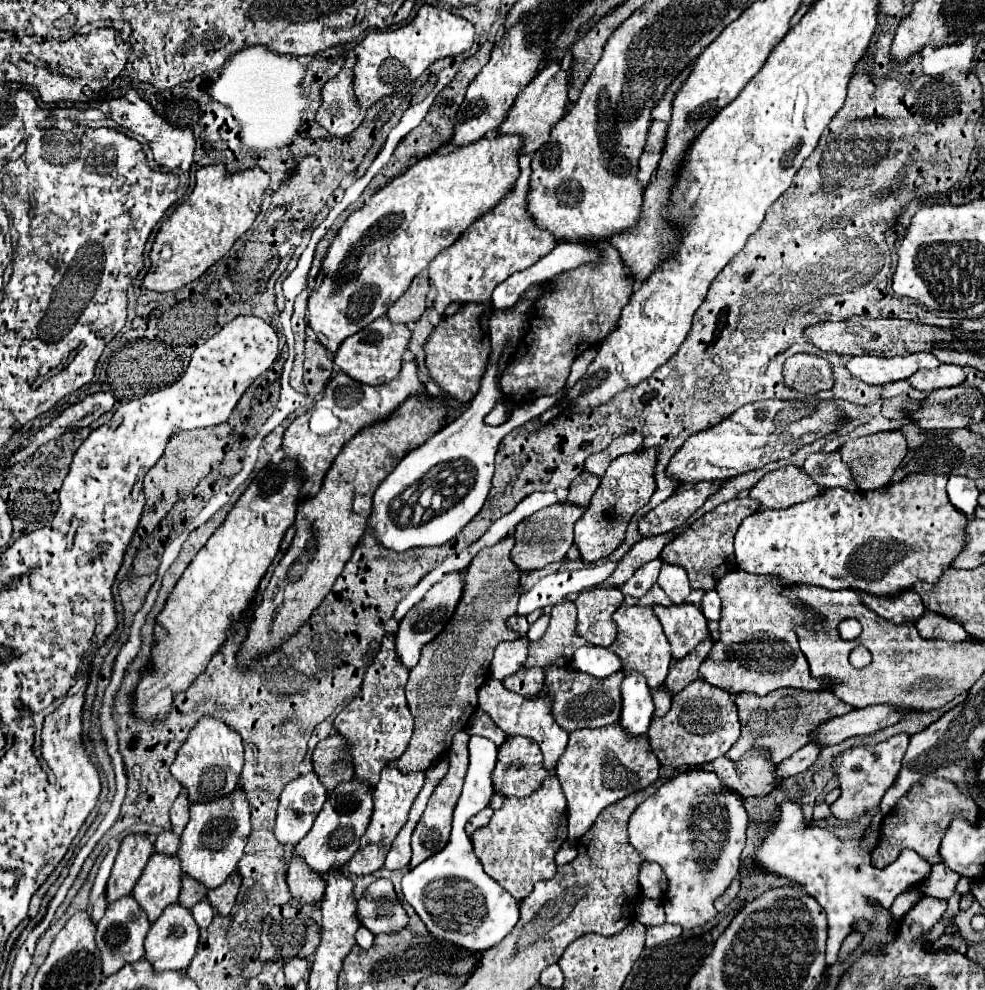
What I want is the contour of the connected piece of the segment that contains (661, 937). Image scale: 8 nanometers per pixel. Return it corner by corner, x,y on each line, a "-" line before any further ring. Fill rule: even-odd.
661,924
657,928
647,928
647,946
657,946
665,940
677,938
681,934
681,926
677,924

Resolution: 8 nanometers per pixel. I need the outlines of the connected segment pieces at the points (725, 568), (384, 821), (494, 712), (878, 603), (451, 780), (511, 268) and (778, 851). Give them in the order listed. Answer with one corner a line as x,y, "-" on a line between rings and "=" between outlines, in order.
735,498
731,502
725,502
717,506
715,510
703,514
697,522
693,522
683,534
679,534
673,542
665,546
665,552
661,552
661,560
669,564
679,564
687,570
691,588
695,590
715,590
717,580
723,578
723,574
735,570
735,554
733,554
733,536
743,522
743,518
751,516
759,508
759,500
753,498
=
391,766
383,768
381,780
375,786
375,810
373,810
373,816
371,816
371,824
369,824
367,832
361,836
359,850
353,854
353,858
347,864
347,870
351,874
357,874
357,876
373,874
383,866
385,856
387,856
395,836
399,834
399,830
407,822
407,814
409,814
409,808
411,808
413,800
417,798
419,790
423,788
423,780
425,780
423,772
401,774
397,768
391,768
=
489,678
479,690
479,708
491,716
491,720
507,734
507,736
523,736
539,744
543,752
543,768
553,772
557,760
567,748
567,732
553,724
553,716
549,716
549,704
545,700
528,700
521,695
503,688
503,684
495,678
=
913,590
901,592
897,600
885,600
885,596
865,596
863,592
857,592
857,594
861,596
861,600
865,600
867,608
873,608
879,616
883,616
893,624
917,622
925,612
921,598
=
465,730
457,732
457,736
453,736
453,744
449,748
449,758
451,758
451,766
447,776
441,780
441,784
435,788
435,792
429,798
429,804
413,832
413,840
411,840
411,848
413,848
413,858
409,866
417,866
423,860
427,860
429,856
437,854
439,850
445,848
445,844
449,842
449,832
451,832
451,816
453,816
453,808
457,804
457,796
461,796
461,784
465,778
465,768
469,766
469,758
467,758
467,744
469,744
469,734
=
531,154
519,156
521,176
517,178
515,190
505,196
505,200
481,220
473,222
453,246
449,246
441,256
429,264
429,280
437,290
433,300
433,308
439,316
453,302
487,302
491,300
491,292
497,284
509,278
513,272
525,270
535,264
541,256
549,254
555,248
555,238
549,230
539,228
529,210
527,210
527,192
531,178
=
785,800
781,804
779,820
773,830
767,832
767,838
763,840
761,848
753,854
753,862
759,864
765,872
785,876
793,882
799,882
803,890
817,898
817,902
825,908
827,912
827,924
829,924
829,938
826,942
826,964
833,965
837,960
837,953
840,950
841,942
865,920
875,920
875,912
865,902
869,898
875,898
879,902
893,902
899,894
909,890
909,886
923,884
929,874
931,874
931,864
919,856
915,850
903,852
889,868
873,868
871,866
871,854
877,848
881,834
881,822
883,816
879,810
873,814
871,822
867,828
871,830
869,834
863,834
859,840
857,838
837,838
835,834
821,830
821,828
811,828
801,824
801,806
797,806
791,800

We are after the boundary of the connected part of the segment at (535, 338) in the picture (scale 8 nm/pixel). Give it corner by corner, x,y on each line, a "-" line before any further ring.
611,236
597,242
583,240
581,244
599,250
601,260
597,264
583,264
569,272
561,272
553,280
547,280
553,290
543,294
531,306
528,353
517,356
508,364
499,381
505,397
514,399
513,402
517,402
514,404
529,404
523,402
557,394
565,386
575,358
587,348
601,344
617,328
621,310
633,294
633,274
609,240

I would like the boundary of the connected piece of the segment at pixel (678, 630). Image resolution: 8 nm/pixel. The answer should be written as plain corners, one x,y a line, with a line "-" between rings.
679,604
679,606
669,606
669,608
655,606
653,612
663,622
663,632
671,644
671,658
673,660
681,660
685,654
689,654
701,640
705,640
705,636
709,632
707,620
701,614
701,608
695,604

